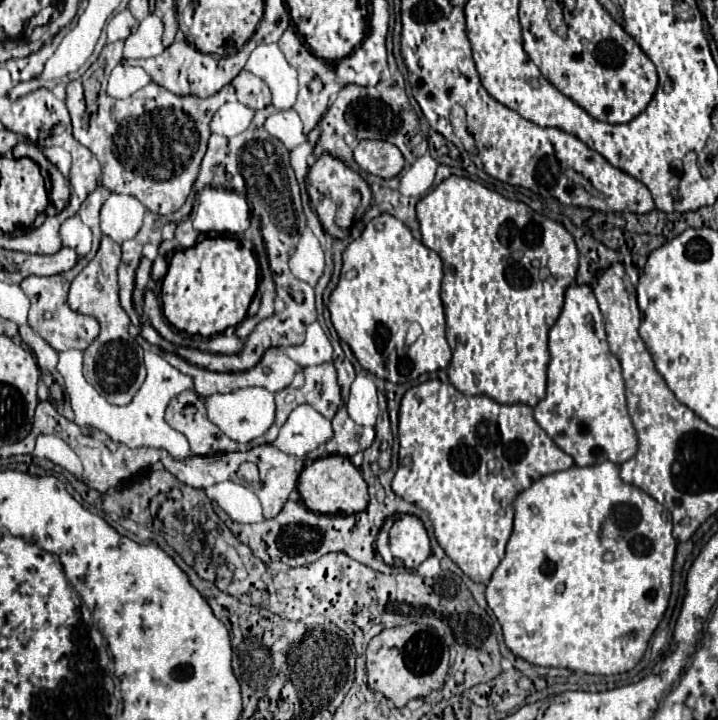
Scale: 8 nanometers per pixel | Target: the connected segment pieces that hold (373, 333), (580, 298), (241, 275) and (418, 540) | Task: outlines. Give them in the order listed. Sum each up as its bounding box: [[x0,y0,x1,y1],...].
[[328,213,452,383],[534,285,638,467],[162,237,258,337],[376,515,430,569]]

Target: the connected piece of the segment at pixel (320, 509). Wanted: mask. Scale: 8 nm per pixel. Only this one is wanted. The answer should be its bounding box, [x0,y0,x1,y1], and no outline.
[298,455,368,515]

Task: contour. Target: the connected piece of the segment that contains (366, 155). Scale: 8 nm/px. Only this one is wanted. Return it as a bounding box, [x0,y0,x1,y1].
[354,141,404,179]

